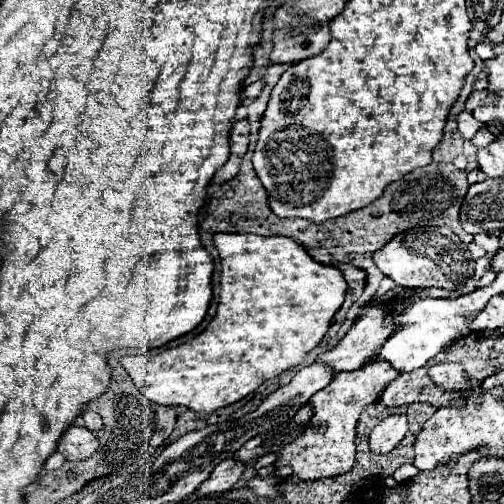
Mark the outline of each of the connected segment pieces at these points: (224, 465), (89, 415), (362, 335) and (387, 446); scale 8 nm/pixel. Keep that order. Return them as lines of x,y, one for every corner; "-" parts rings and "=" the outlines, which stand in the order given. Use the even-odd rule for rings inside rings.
225,460
221,462
213,472
211,476
199,486
199,492
203,494
215,494
215,492
225,492
225,490
231,490
237,480
241,478
241,474
245,472
247,464
241,462
241,460
=
85,410
85,412
83,412
83,418
85,418
85,428
89,428
91,432
101,430
103,422
101,422
101,416
99,416
97,412
93,412
93,410
=
373,304
363,310
361,318
347,332
347,336
333,350
319,356
319,360
323,360
335,372
357,370
381,352
381,346
395,334
395,330
395,318
387,316
379,304
=
405,414
387,416
371,430
369,448
375,454
387,454
405,438
405,432
407,432
407,418
405,418

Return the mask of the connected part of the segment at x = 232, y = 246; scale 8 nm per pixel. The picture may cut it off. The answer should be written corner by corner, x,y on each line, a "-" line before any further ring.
215,234
213,240
221,256
221,300
217,316
211,320
211,324
199,336
181,346
161,350
153,356
133,354
119,360
139,392
155,404
185,406
195,412
215,412
243,400
265,380
299,366
305,356
323,340
331,326
331,318
345,300
347,282
341,270
315,262
301,244
293,242
293,238

